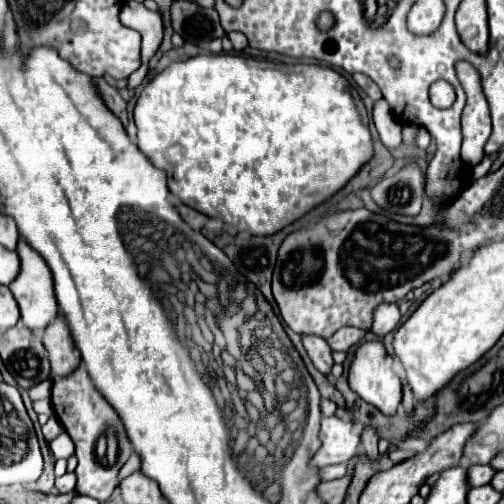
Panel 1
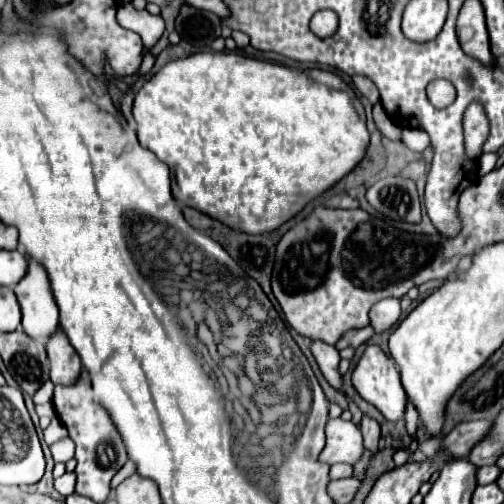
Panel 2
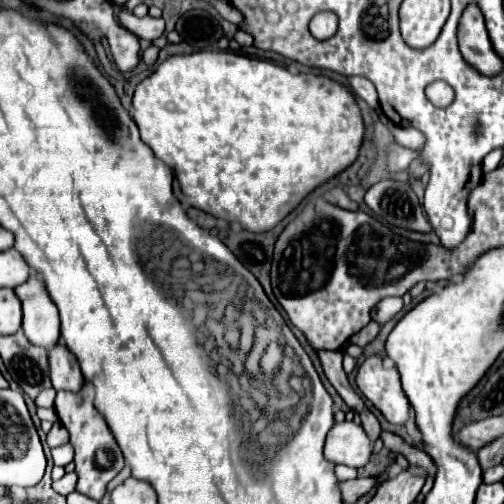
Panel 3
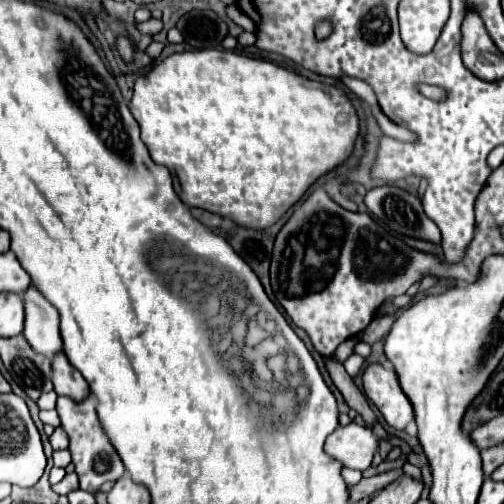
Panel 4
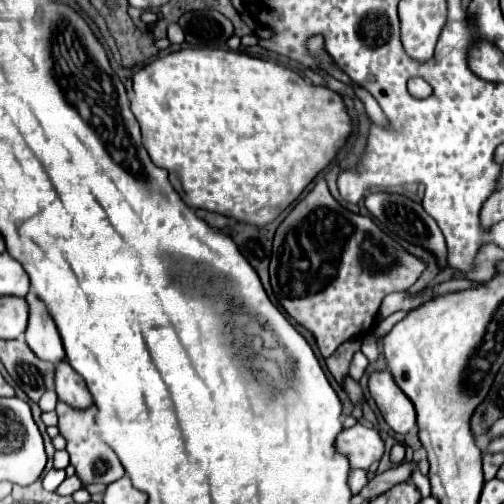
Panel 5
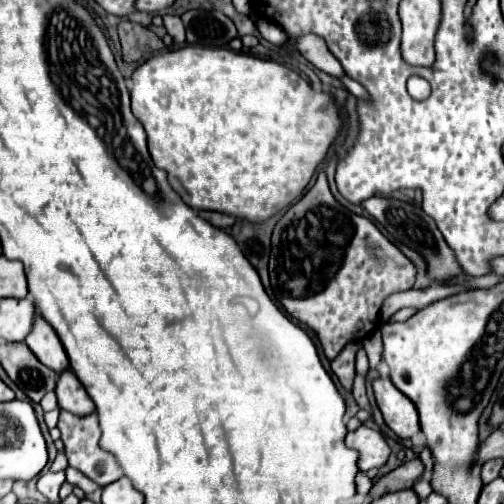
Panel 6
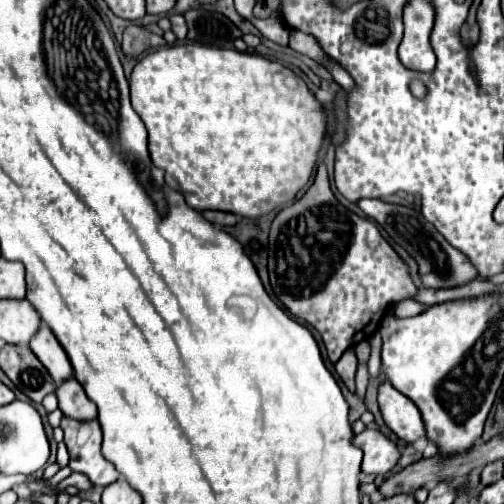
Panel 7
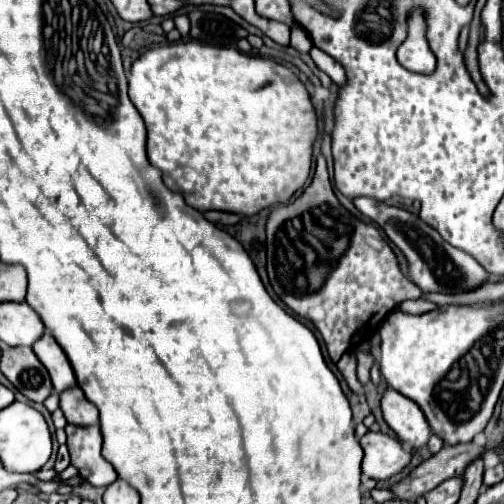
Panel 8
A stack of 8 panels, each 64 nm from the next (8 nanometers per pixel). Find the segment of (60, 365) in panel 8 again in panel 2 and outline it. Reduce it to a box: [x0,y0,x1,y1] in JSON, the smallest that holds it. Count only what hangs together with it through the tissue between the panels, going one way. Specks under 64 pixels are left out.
[14,262,58,342]

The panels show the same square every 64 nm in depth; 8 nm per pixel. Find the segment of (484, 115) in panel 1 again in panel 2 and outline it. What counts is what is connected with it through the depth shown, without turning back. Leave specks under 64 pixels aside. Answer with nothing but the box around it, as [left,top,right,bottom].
[464,104,488,158]

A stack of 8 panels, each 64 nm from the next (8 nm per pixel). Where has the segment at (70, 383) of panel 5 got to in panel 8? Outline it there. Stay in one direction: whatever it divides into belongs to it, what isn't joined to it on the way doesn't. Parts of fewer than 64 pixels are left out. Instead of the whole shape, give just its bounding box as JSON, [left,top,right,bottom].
[60,386,98,426]

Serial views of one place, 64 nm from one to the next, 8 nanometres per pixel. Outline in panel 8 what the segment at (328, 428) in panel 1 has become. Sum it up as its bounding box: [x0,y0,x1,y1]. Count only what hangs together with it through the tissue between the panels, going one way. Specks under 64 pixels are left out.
[360,432,412,480]

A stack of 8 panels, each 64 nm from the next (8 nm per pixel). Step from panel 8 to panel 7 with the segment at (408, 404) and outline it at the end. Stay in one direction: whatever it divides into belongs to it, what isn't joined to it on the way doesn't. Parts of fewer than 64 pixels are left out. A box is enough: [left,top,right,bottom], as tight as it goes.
[378,382,426,444]

